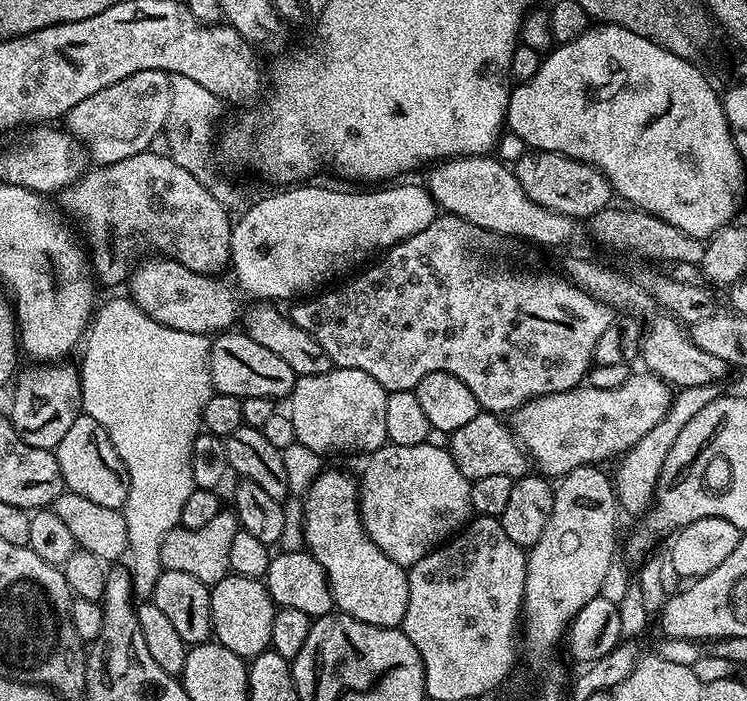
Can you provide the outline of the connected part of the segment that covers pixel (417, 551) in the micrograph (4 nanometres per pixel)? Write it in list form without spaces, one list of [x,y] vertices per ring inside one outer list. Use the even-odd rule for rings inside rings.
[[[386,443],[367,457],[364,477],[361,475],[358,480],[358,511],[366,534],[376,543],[378,550],[382,550],[382,554],[394,558],[394,562],[401,564],[405,570],[418,563],[427,552],[440,547],[457,530],[463,529],[473,515],[470,502],[472,481],[466,479],[462,470],[458,470],[447,447],[440,445],[439,448],[432,443],[418,446]]]

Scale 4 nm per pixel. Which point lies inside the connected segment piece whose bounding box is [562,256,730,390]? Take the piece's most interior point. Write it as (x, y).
(669, 353)

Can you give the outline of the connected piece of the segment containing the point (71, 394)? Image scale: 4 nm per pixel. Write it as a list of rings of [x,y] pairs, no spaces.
[[[44,362],[25,372],[23,369],[15,381],[16,389],[15,384],[11,389],[10,419],[20,437],[30,446],[55,450],[58,442],[62,442],[66,430],[70,430],[70,426],[74,426],[74,422],[82,415],[80,374],[75,363],[68,363]]]

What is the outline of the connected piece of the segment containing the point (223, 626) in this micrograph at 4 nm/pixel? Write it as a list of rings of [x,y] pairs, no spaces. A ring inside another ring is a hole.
[[[229,574],[217,584],[211,585],[210,614],[212,615],[212,634],[215,643],[234,650],[234,654],[251,658],[269,651],[270,626],[274,626],[276,603],[270,598],[263,580],[242,578]]]

